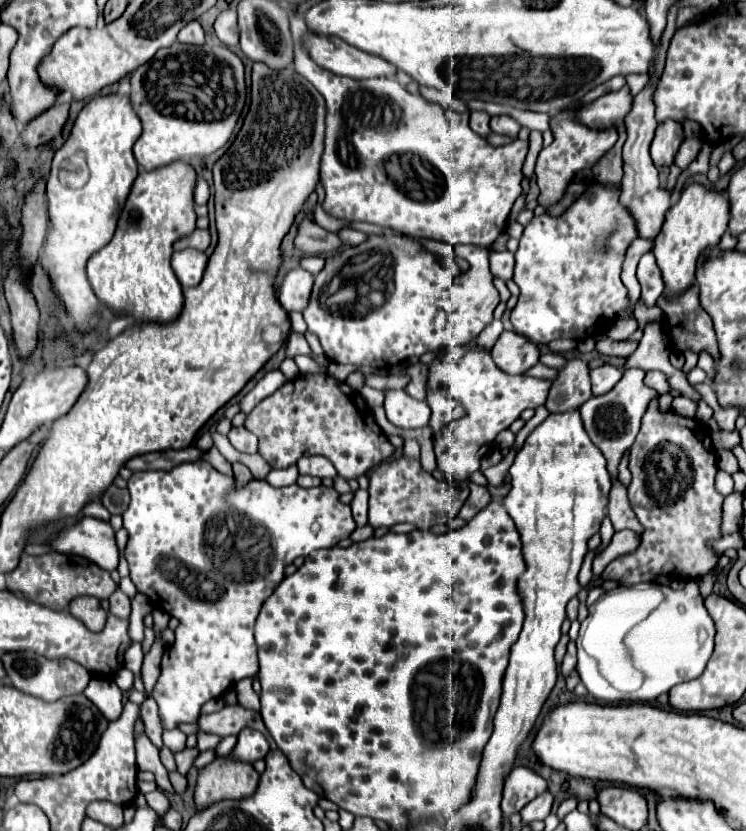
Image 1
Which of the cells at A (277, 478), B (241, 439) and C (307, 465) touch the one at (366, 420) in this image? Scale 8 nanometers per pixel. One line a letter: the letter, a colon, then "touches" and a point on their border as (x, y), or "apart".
A: touches (283, 468)
B: touches (255, 435)
C: touches (321, 455)

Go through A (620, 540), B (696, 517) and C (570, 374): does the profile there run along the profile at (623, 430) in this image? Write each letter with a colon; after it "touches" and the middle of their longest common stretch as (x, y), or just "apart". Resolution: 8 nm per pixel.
A: apart
B: touches (641, 423)
C: touches (584, 402)

